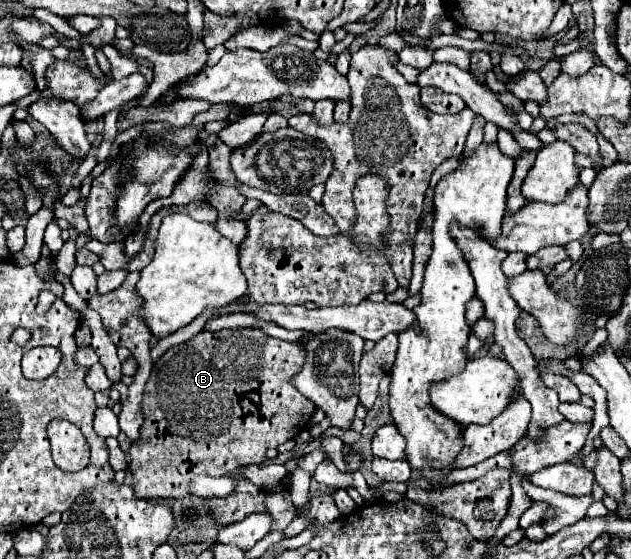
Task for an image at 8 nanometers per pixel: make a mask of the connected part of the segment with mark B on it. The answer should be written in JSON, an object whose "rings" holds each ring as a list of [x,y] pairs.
{"rings":[[[238,328],[238,330],[220,330],[220,332],[200,332],[196,334],[192,340],[178,344],[174,348],[170,348],[152,368],[150,380],[146,382],[144,388],[144,398],[142,398],[142,414],[144,414],[144,422],[140,426],[140,438],[136,442],[132,442],[128,456],[130,456],[130,472],[132,472],[132,488],[134,494],[142,500],[182,500],[190,494],[190,482],[192,478],[206,474],[206,476],[226,476],[226,474],[238,474],[242,472],[244,466],[250,464],[262,464],[266,460],[266,450],[268,448],[278,448],[280,444],[284,444],[286,440],[294,438],[312,418],[316,406],[312,406],[312,402],[308,402],[308,398],[304,398],[296,388],[292,388],[290,378],[294,376],[294,372],[298,372],[298,368],[304,364],[304,350],[294,344],[294,342],[284,342],[272,336],[266,336],[262,330],[258,328]]]}

